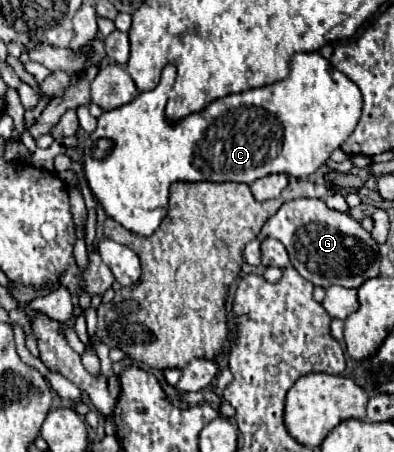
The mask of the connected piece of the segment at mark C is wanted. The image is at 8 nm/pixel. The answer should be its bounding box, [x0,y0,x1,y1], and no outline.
[84,51,362,235]

